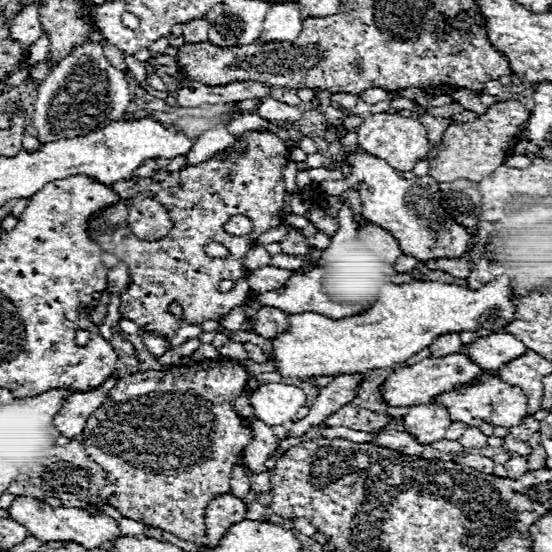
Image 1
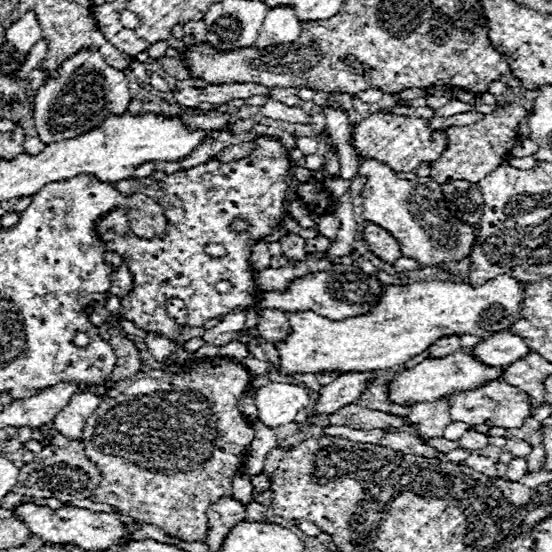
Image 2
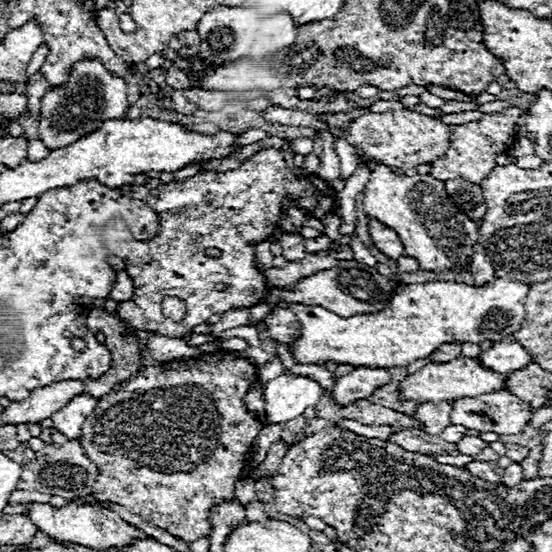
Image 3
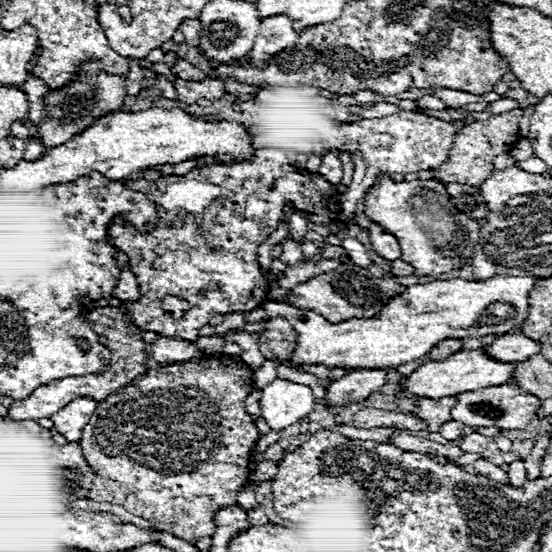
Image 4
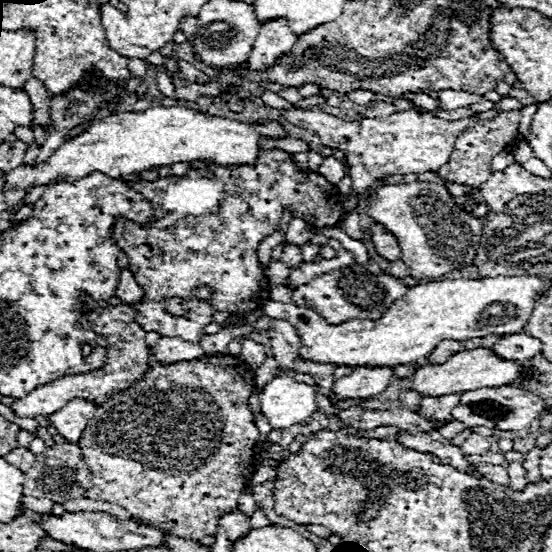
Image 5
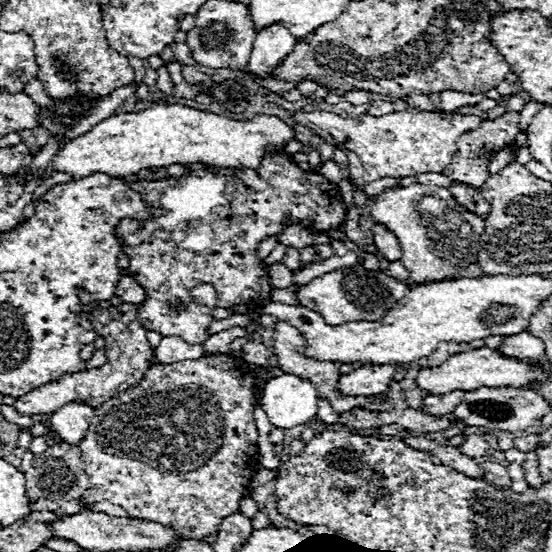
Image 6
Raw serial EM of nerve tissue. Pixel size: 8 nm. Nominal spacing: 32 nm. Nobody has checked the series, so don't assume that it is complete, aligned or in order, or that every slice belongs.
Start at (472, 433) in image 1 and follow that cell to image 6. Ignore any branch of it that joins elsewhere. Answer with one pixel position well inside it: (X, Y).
(476, 446)

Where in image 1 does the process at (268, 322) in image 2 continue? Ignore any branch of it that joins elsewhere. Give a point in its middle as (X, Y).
(268, 322)

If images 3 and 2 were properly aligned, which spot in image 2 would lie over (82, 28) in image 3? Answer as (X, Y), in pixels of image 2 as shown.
(80, 25)

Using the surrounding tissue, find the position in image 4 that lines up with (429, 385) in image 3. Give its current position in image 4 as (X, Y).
(426, 383)

